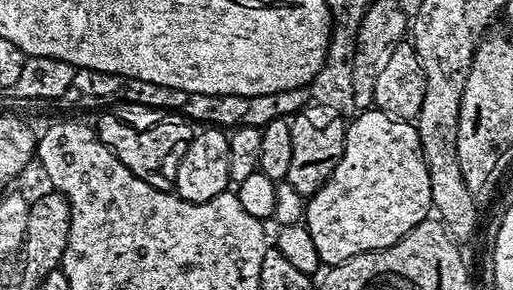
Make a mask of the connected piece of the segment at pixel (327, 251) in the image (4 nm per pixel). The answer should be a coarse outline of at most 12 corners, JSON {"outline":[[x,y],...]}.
{"outline":[[360,111],[306,204],[320,265],[433,212],[418,127]]}

